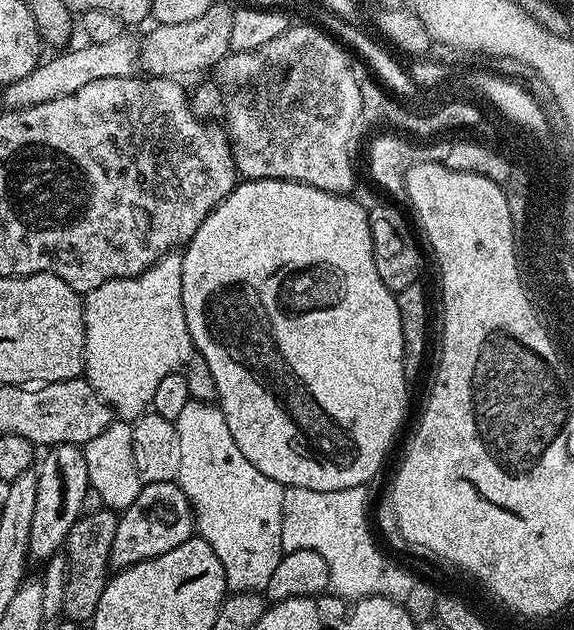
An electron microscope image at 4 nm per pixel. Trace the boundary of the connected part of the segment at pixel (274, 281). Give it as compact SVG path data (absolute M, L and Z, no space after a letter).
M241 180L230 195L198 227L182 253L182 311L192 336L195 352L206 359L216 384L216 401L224 412L226 427L234 435L234 443L262 475L270 475L279 485L306 487L310 491L342 491L368 485L371 477L384 465L388 448L404 421L408 409L410 383L403 375L403 335L396 293L389 282L378 275L374 259L376 249L368 222L368 209L353 198L327 193L297 181Z

